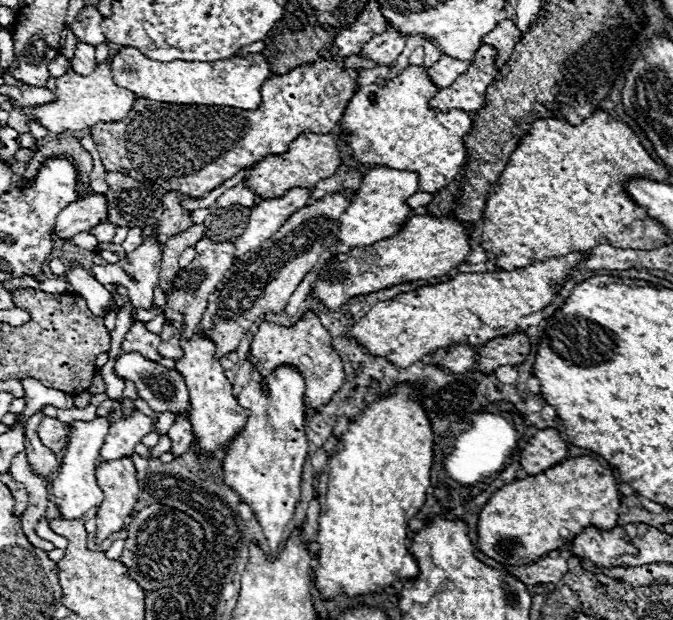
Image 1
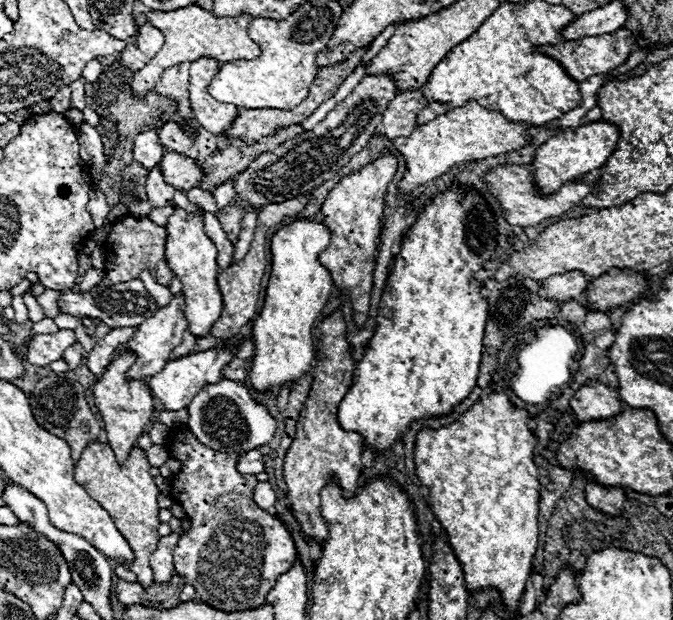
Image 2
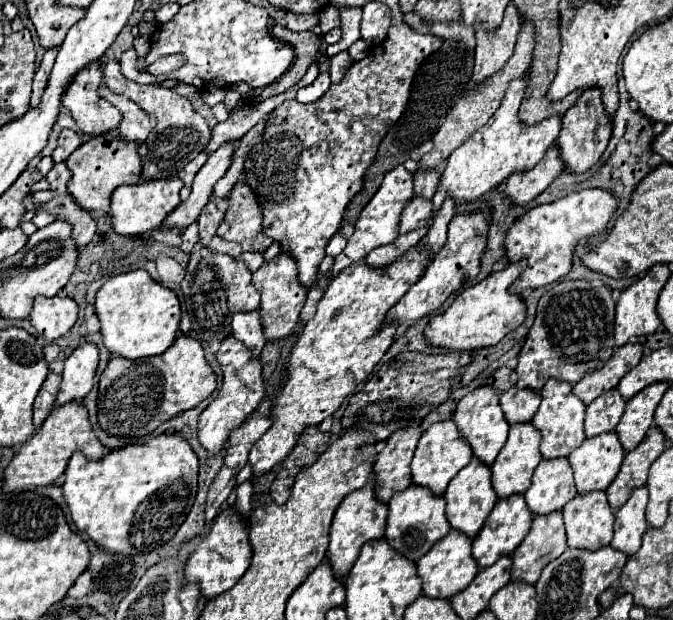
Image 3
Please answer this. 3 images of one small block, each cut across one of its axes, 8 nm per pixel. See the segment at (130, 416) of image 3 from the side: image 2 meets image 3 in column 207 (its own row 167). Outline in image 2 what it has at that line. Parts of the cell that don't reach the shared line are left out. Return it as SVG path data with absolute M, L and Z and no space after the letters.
M384 150L380 156L366 164L364 168L342 176L340 182L328 192L322 204L322 216L332 232L330 246L320 254L320 262L324 268L330 270L332 280L338 288L348 290L352 306L356 310L354 322L364 326L368 320L370 308L370 292L372 292L372 278L374 278L374 258L380 248L380 234L382 234L382 216L384 216L384 198L386 188L392 182L398 170L398 158Z

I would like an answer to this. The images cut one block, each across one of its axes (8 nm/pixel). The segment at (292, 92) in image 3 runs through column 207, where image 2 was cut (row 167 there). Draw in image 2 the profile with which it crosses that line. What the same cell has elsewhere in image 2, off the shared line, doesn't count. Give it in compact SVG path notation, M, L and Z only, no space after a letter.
M158 130L142 132L134 140L134 160L142 162L144 168L148 168L148 170L160 162L164 152L166 152L166 148L160 144Z

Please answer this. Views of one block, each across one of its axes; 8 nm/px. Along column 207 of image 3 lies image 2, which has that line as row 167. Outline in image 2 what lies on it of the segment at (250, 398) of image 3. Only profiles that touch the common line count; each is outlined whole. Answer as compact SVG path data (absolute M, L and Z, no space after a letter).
M468 102L464 106L448 110L446 114L430 120L428 124L418 126L408 138L394 138L394 146L402 152L408 166L408 172L400 180L398 188L402 194L406 194L412 192L416 186L426 184L428 180L434 180L440 174L446 174L446 170L450 170L458 162L480 160L530 146L530 130L532 126L524 122L510 122L498 110L488 110L478 102Z

